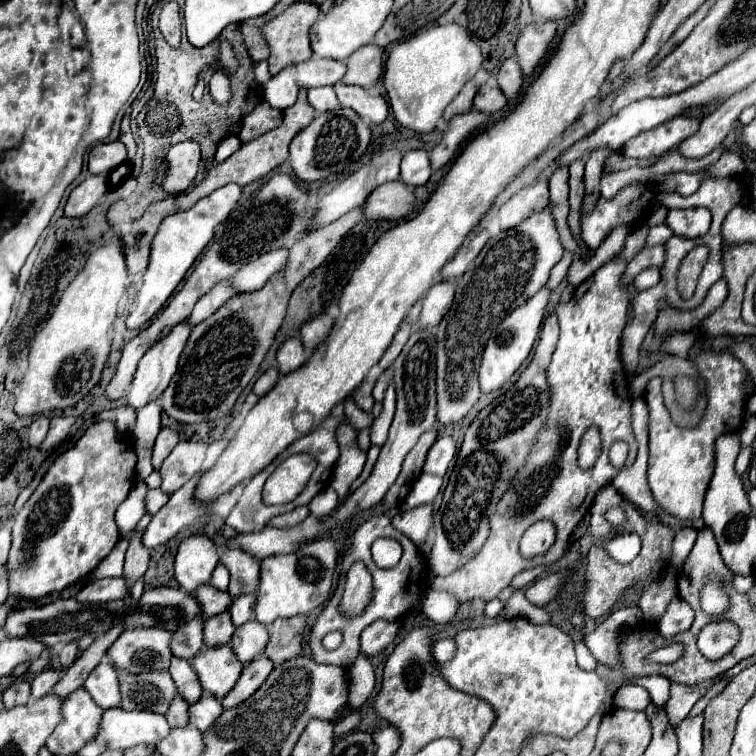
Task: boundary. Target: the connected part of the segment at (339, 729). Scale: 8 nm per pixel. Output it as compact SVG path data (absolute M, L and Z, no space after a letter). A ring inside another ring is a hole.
M352 711L344 720L334 725L334 734L347 734L351 730L355 730L360 723L360 715L358 711Z

